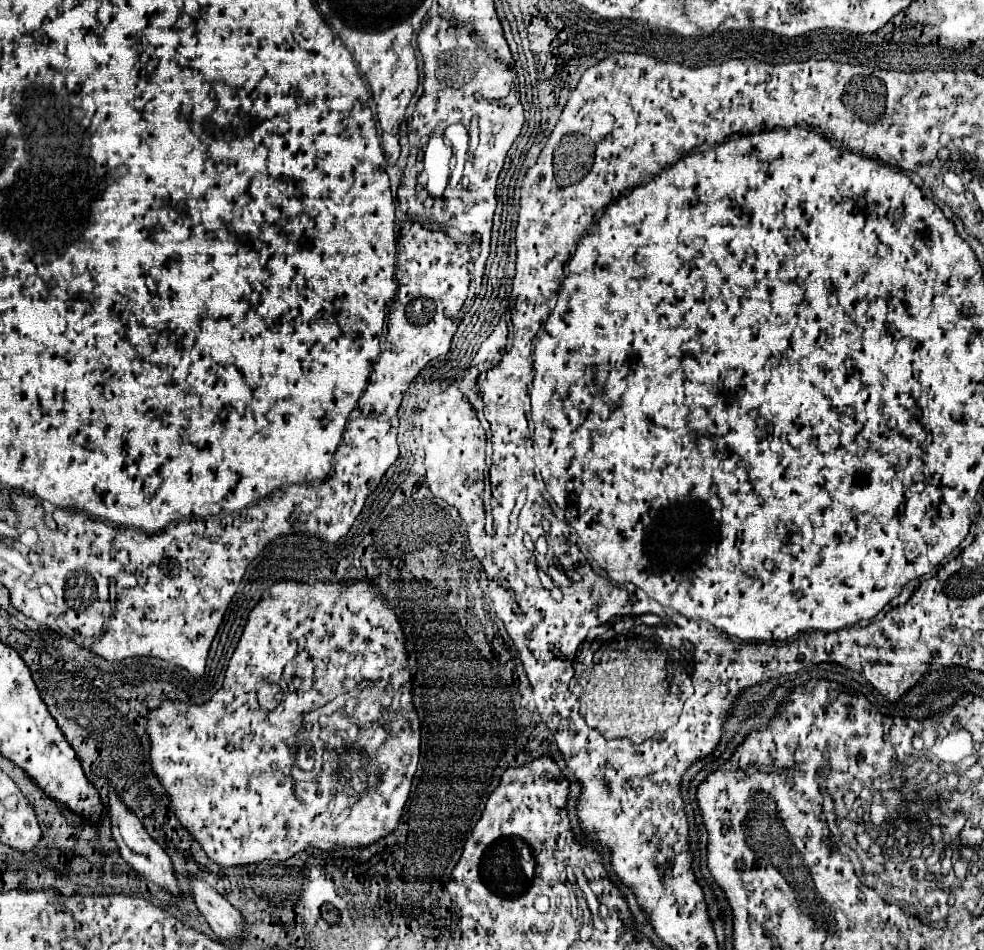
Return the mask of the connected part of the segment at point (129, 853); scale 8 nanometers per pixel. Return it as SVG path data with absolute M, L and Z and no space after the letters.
M109 784L109 806L107 806L107 814L111 820L111 832L113 832L113 840L119 846L119 852L123 856L123 860L127 864L131 864L131 868L135 872L139 872L143 878L155 882L155 884L163 884L163 888L167 888L171 894L179 894L177 888L177 880L173 874L173 866L169 856L165 854L165 850L147 834L147 830L143 828L143 824L139 822L139 818L123 804L123 800L117 796L117 792L113 790L113 786Z

